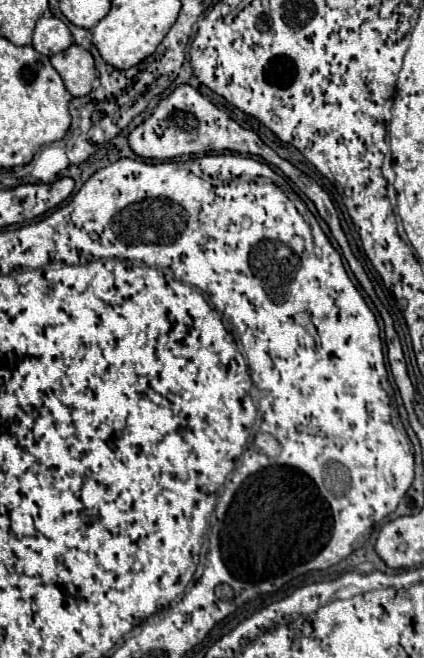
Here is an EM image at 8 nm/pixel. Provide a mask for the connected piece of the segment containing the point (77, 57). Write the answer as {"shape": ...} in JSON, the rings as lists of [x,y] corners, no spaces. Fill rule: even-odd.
{"shape":[[[71,44],[67,50],[53,54],[51,64],[63,78],[71,96],[87,96],[91,92],[95,80],[95,64],[93,56],[85,48]]]}

